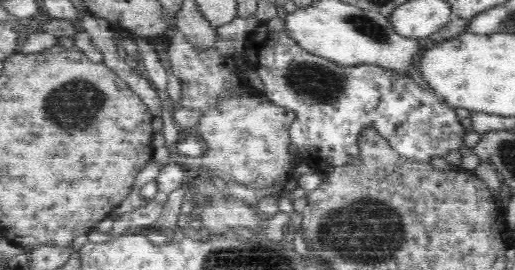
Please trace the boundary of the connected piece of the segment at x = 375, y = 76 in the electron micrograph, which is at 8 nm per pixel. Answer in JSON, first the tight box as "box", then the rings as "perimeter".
{"box":[242,17,469,173],"perimeter":[[[280,17],[272,18],[272,20],[262,21],[258,28],[249,36],[244,44],[244,50],[242,52],[245,64],[249,69],[258,72],[261,80],[264,83],[264,89],[261,91],[262,94],[268,97],[270,102],[290,109],[292,112],[296,113],[296,118],[294,122],[291,122],[291,127],[289,130],[289,137],[291,138],[291,143],[298,148],[297,157],[300,162],[304,162],[306,166],[310,166],[312,170],[322,173],[328,173],[334,170],[336,167],[345,165],[346,163],[351,163],[353,159],[359,153],[360,136],[361,132],[365,129],[376,129],[382,137],[386,138],[390,145],[393,146],[394,150],[398,150],[402,156],[406,158],[418,158],[418,162],[428,162],[432,158],[438,158],[441,156],[445,158],[448,152],[459,151],[459,148],[464,140],[466,140],[467,145],[469,136],[466,136],[466,130],[460,122],[457,112],[450,105],[448,105],[444,100],[441,102],[436,95],[425,91],[412,79],[411,77],[400,77],[395,76],[395,73],[387,72],[386,69],[379,68],[376,65],[354,65],[354,66],[342,66],[341,64],[336,64],[327,58],[322,58],[317,54],[312,54],[306,50],[303,50],[296,42],[289,36],[286,25],[284,25],[284,19]]]}

